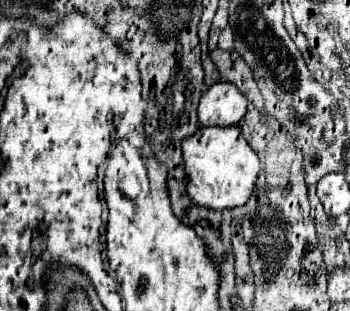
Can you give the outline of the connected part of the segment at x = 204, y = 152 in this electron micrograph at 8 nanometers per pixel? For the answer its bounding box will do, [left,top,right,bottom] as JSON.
[183,126,261,210]

